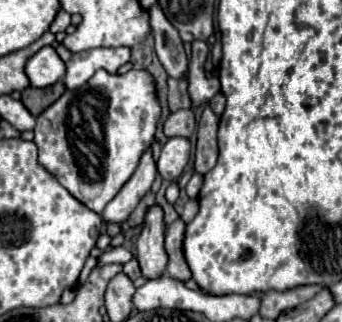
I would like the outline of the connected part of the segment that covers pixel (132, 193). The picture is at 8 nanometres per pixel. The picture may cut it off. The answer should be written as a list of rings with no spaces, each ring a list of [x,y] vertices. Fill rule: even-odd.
[[[151,147],[141,155],[141,161],[131,175],[131,179],[123,185],[123,189],[115,195],[115,199],[105,207],[103,219],[107,223],[125,223],[129,213],[137,207],[137,203],[143,199],[143,195],[151,189],[155,181],[155,161],[153,161],[153,151]]]

